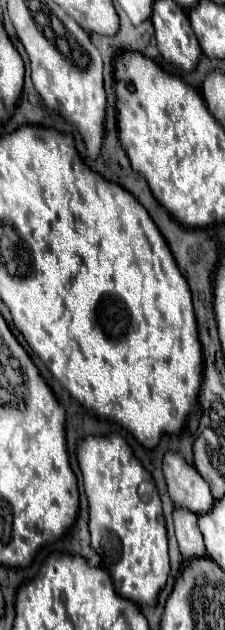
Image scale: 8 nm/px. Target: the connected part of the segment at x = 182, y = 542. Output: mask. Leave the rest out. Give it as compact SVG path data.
M179 507L175 509L173 519L175 519L175 537L179 541L179 551L183 559L205 557L205 545L197 525L197 515L191 513L189 509Z

